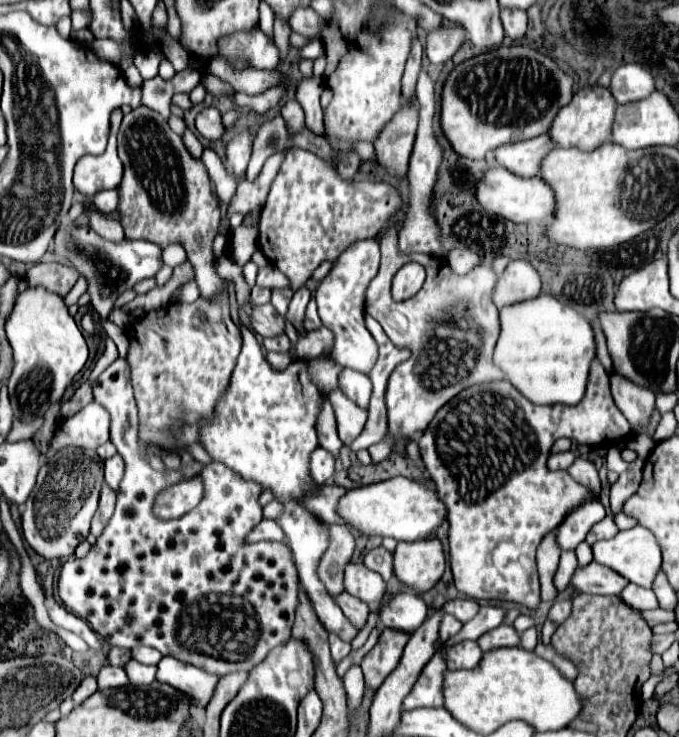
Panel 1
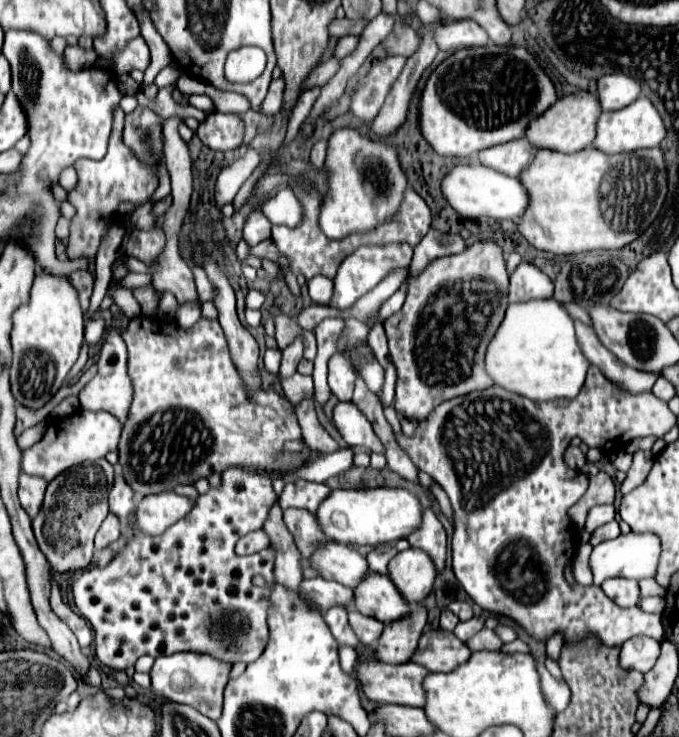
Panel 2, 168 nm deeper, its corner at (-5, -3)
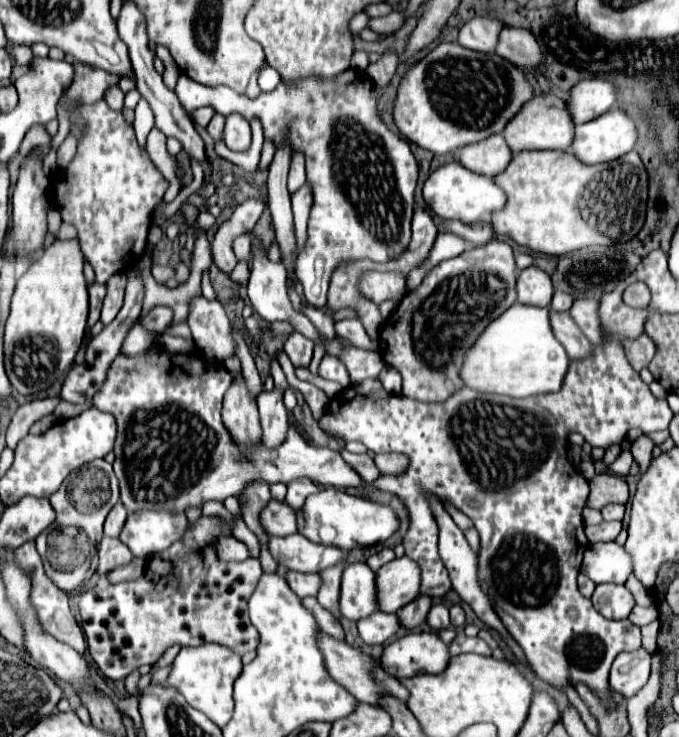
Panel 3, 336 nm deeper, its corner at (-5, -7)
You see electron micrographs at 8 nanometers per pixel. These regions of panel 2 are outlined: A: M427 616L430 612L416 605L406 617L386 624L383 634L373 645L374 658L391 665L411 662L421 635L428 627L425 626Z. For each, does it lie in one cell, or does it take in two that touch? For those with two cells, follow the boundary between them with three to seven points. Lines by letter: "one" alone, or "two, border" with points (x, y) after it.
A: one

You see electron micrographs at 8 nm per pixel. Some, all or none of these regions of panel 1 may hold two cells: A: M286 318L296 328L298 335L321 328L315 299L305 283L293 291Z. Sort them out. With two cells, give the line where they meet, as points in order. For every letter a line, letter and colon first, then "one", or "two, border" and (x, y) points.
A: two, border (312, 298), (306, 305), (302, 320), (302, 325), (307, 330)

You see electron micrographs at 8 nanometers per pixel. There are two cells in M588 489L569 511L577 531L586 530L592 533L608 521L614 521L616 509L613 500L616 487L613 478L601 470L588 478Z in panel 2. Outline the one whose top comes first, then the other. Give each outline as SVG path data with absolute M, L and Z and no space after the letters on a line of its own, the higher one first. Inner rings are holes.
M601 470L588 478L588 489L569 511L571 520L577 531L584 530L589 510L596 505L613 504L616 487L613 478Z
M613 504L596 505L589 510L584 530L592 533L600 525L608 523L608 521L614 521L616 512Z

